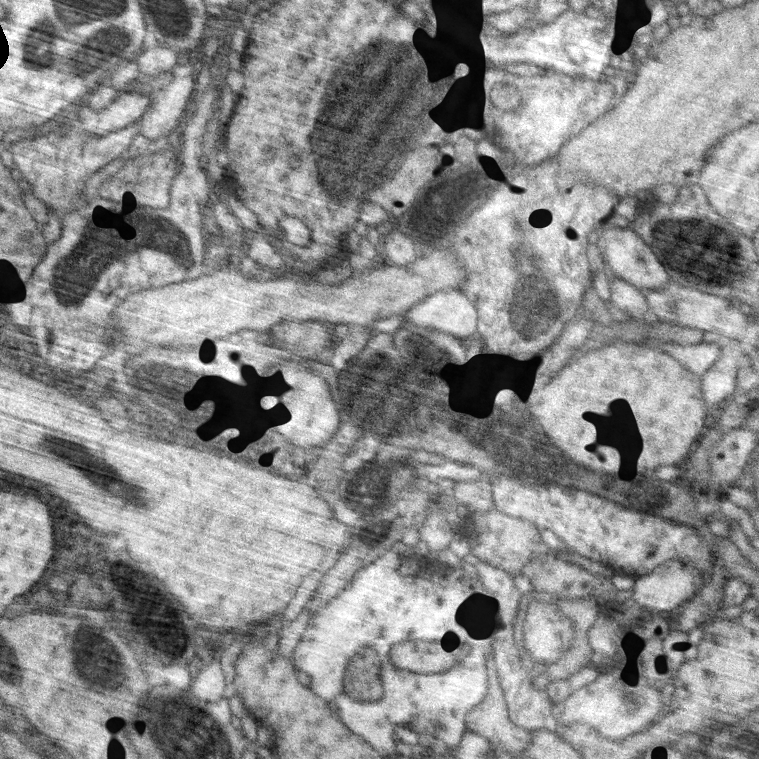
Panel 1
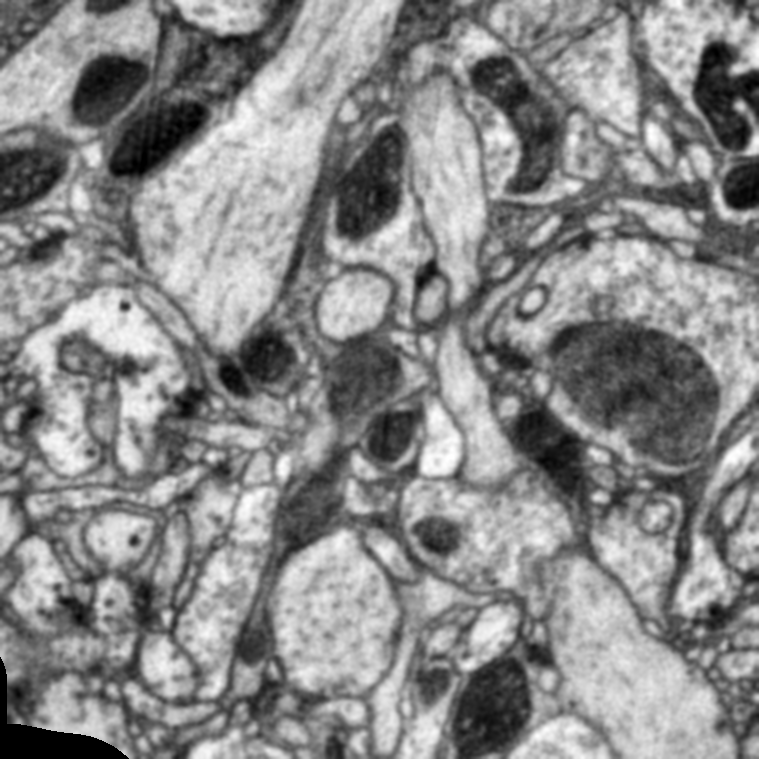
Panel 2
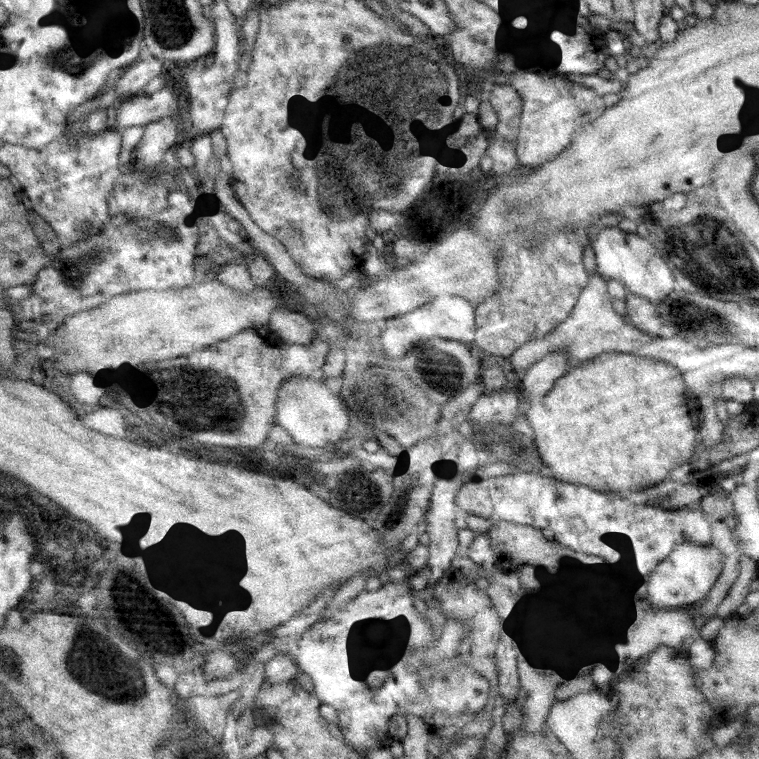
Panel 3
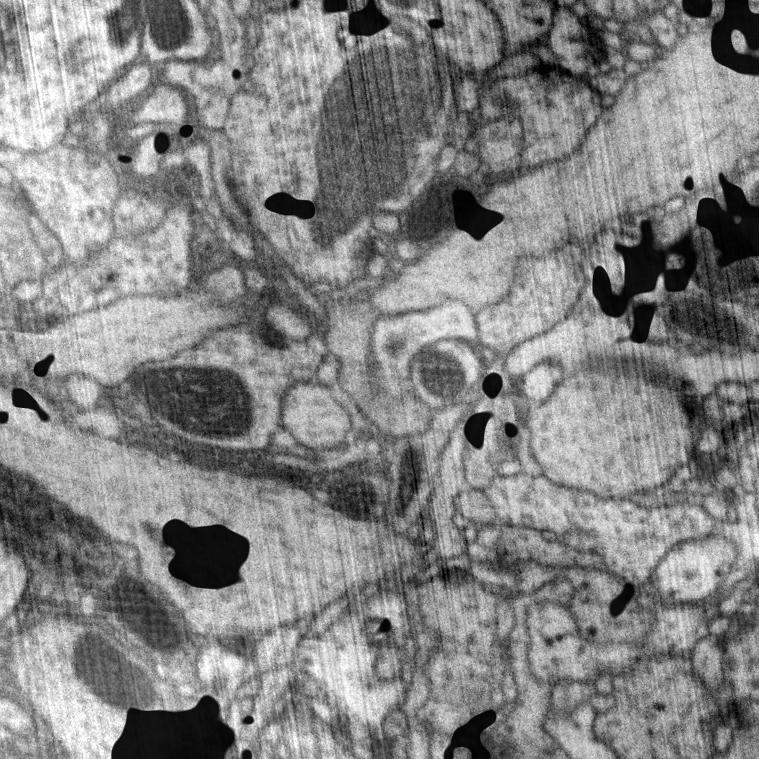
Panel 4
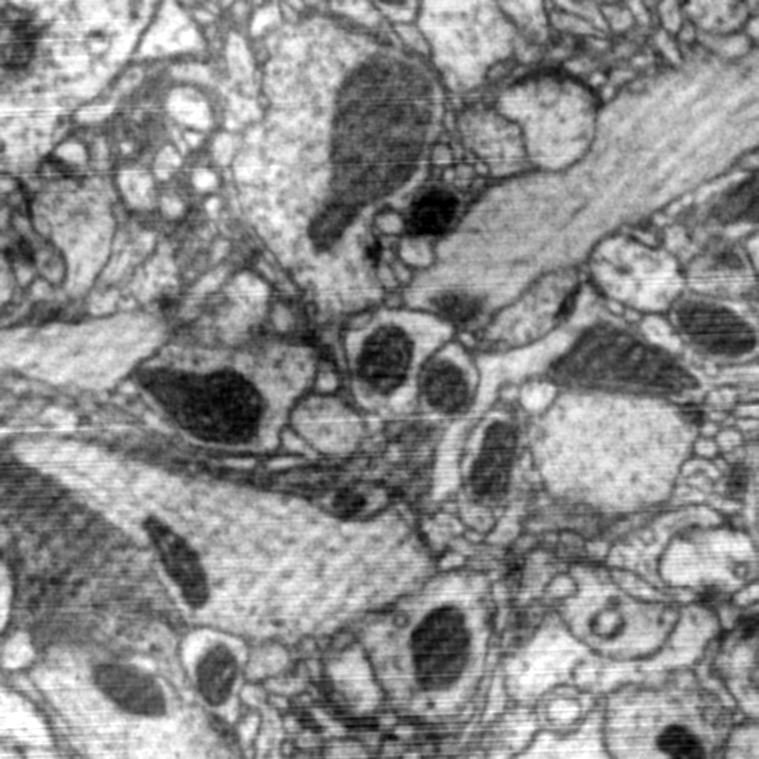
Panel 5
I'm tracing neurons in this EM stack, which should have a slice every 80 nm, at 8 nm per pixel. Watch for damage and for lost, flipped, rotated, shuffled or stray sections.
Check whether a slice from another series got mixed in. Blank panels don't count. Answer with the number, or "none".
none

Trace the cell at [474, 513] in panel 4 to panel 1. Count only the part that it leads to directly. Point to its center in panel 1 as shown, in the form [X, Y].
[476, 495]

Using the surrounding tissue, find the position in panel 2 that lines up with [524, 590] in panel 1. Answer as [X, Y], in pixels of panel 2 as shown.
[163, 515]

